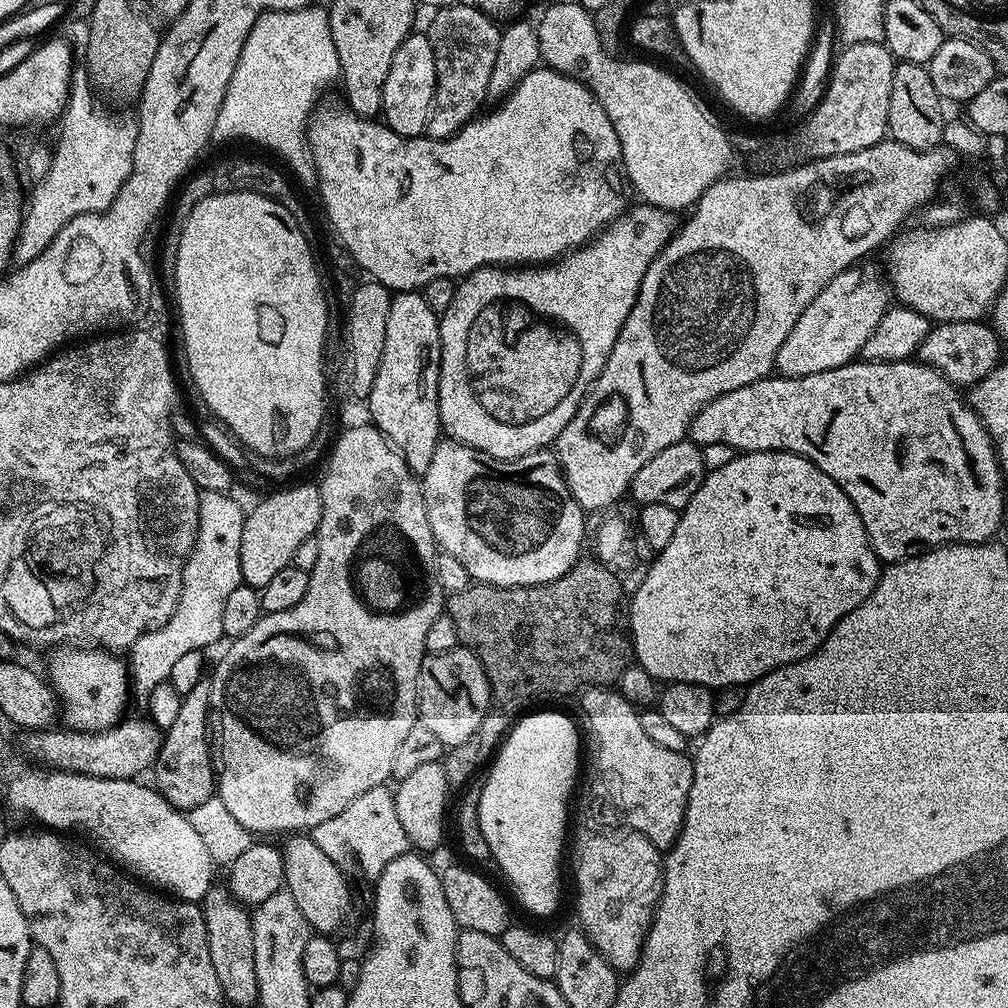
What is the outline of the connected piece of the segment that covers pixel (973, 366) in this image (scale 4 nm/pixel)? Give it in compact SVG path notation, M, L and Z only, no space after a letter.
M978 320L940 322L929 327L928 334L917 350L915 359L941 372L952 384L971 386L982 378L986 378L986 374L993 372L996 365L1001 363L1000 347L1002 347L1000 337L996 335L995 328L987 323Z

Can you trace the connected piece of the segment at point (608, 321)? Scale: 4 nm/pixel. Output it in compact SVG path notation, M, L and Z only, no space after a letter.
M637 203L637 208L629 207L623 216L612 221L595 238L574 249L567 256L539 266L489 266L471 272L456 285L454 302L446 306L440 316L440 381L438 382L438 406L440 407L440 426L443 435L460 444L474 446L474 450L482 450L499 460L513 460L528 452L547 449L566 430L566 422L574 418L578 406L584 401L588 387L595 382L602 366L606 366L606 358L610 358L610 350L614 350L614 342L618 342L618 334L638 298L638 290L642 286L642 278L646 278L646 270L650 262L666 246L678 227L677 213L672 210L655 208L652 204Z

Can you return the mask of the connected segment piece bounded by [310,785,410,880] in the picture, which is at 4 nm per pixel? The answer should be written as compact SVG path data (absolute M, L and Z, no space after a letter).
M387 785L359 795L341 814L312 828L310 835L315 845L332 861L347 864L354 858L361 872L370 880L380 876L390 861L410 848L408 835L398 819L395 795Z

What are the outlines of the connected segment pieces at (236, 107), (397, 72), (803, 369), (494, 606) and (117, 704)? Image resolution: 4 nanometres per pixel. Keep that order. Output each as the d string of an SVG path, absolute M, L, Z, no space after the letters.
M327 7L263 12L254 22L242 46L238 66L234 66L234 74L226 86L226 98L222 98L222 110L218 110L218 122L214 122L212 140L253 140L254 143L277 152L292 167L293 177L296 175L302 183L315 185L316 168L310 159L306 129L314 109L321 103L320 95L339 80L340 59L338 50L334 50Z
M416 30L407 36L394 50L394 58L390 62L390 74L386 74L386 82L382 86L382 120L390 130L394 130L403 136L423 136L428 126L428 111L434 98L434 86L436 85L436 59L434 58L434 46L430 46L427 35L423 31Z
M872 262L861 263L838 274L838 278L802 310L802 318L794 322L794 330L786 334L786 342L782 342L776 355L775 371L780 376L802 378L822 370L834 370L853 363L863 353L866 338L874 334L874 326L882 322L890 307L890 285L885 273L868 263Z
M581 558L576 561L575 566L569 570L566 574L562 574L562 578L554 578L554 582L546 582L545 584L531 584L525 588L499 588L493 584L481 584L479 582L473 582L468 585L466 590L458 590L457 592L451 593L446 600L446 613L450 618L453 619L454 626L457 628L457 638L459 643L465 648L469 648L471 652L474 652L477 658L480 659L480 664L484 667L484 673L488 679L489 686L492 687L492 699L493 701L500 702L500 700L548 700L551 696L568 696L571 692L579 693L585 688L607 688L609 686L615 685L619 681L620 675L634 664L634 649L632 646L632 621L630 619L630 604L626 599L626 592L624 596L624 588L620 585L620 580L611 572L612 569L607 563L603 563L596 558Z
M61 646L51 649L49 656L46 679L56 691L62 720L71 731L102 732L121 723L130 697L130 673L119 655L103 648Z

